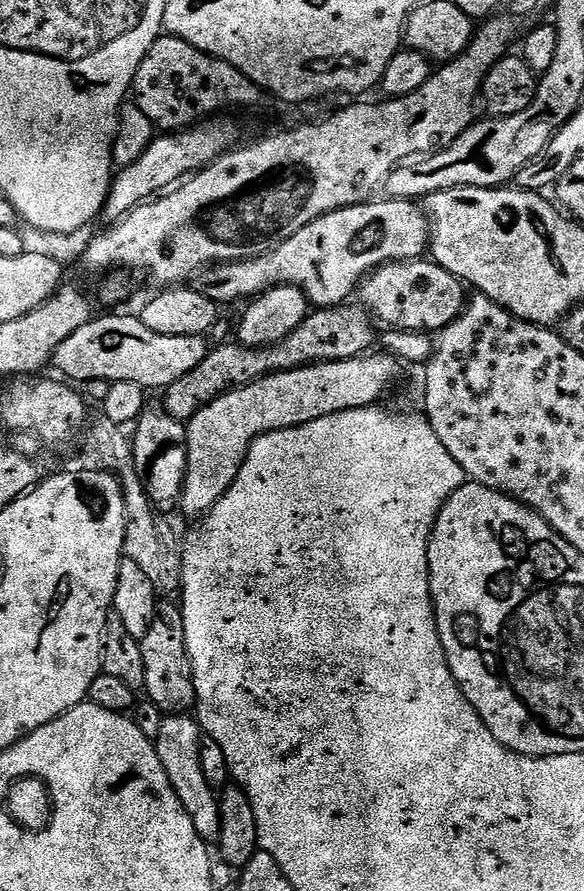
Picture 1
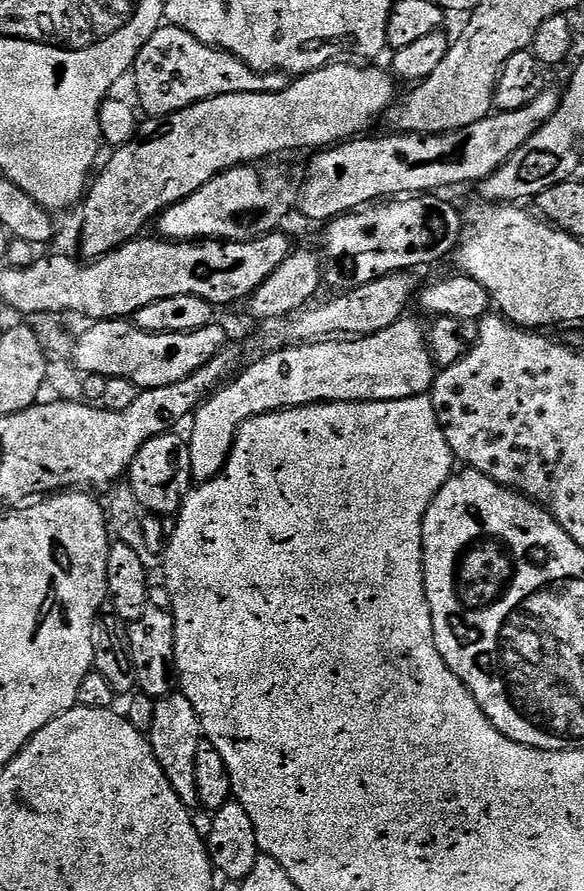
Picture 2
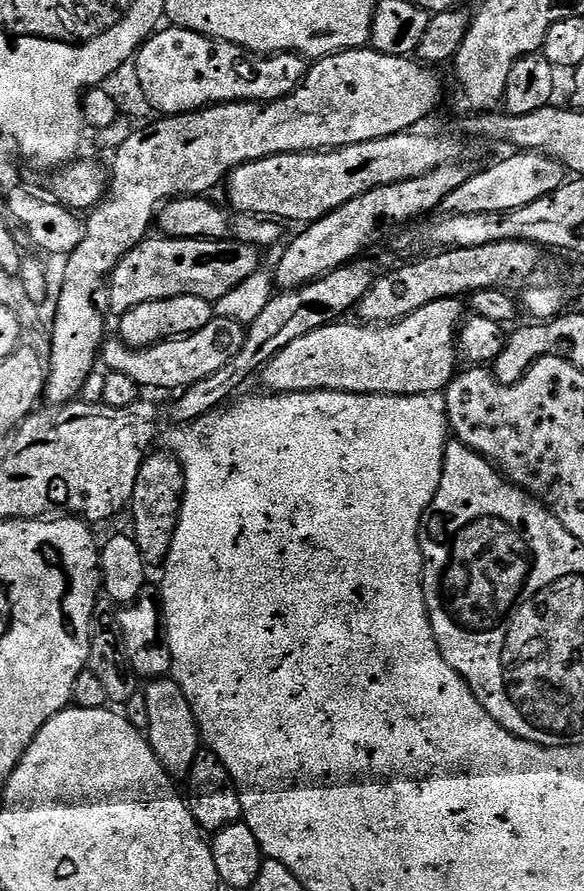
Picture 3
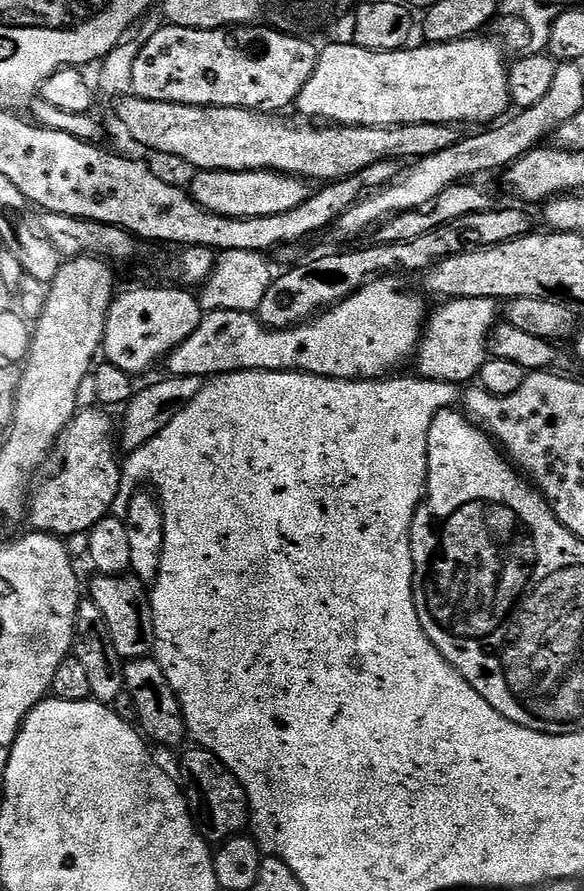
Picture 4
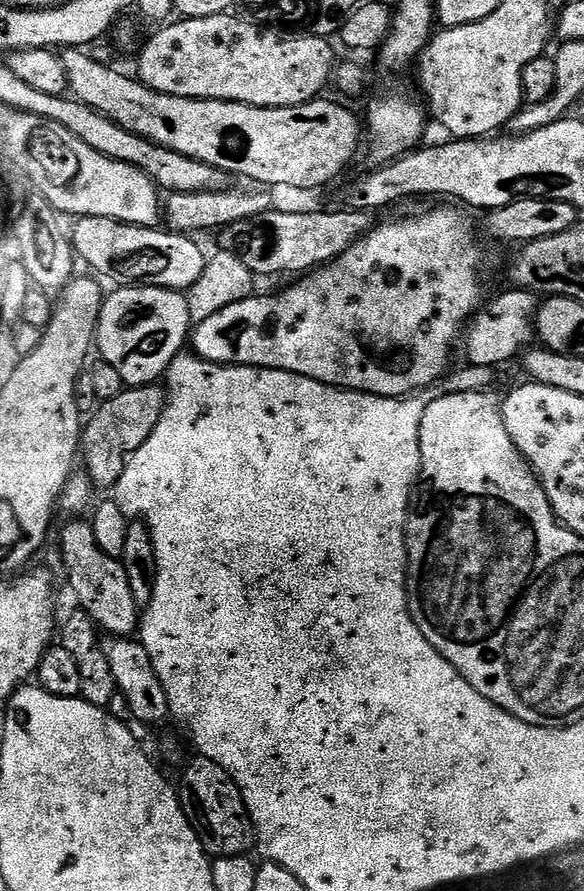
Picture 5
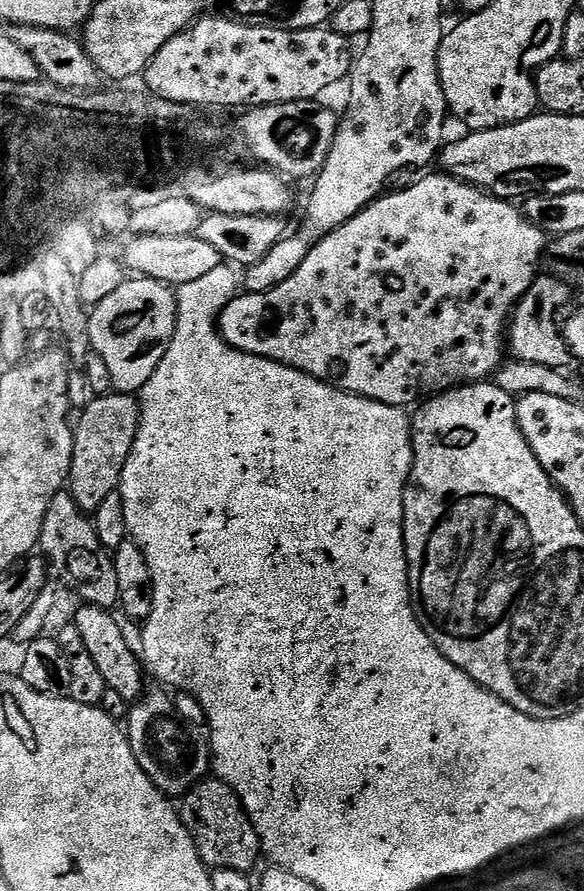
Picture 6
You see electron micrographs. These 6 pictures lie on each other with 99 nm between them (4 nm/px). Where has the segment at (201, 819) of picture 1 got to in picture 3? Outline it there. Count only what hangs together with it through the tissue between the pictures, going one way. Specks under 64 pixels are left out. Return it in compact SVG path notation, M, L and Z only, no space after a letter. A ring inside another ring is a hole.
M152 678L143 685L142 691L146 696L147 717L149 726L146 731L148 744L154 750L154 754L160 759L164 769L173 778L187 777L192 768L196 755L202 750L200 739L200 727L194 718L194 710L190 702L186 702L186 694L176 681L171 678Z

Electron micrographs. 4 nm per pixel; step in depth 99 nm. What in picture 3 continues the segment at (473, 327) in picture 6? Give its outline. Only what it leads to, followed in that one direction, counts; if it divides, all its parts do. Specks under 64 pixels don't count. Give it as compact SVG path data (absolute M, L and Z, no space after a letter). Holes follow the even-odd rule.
M213 318L206 326L202 326L202 330L191 332L188 336L181 336L171 340L162 340L159 344L153 344L151 348L142 348L133 350L127 344L119 339L109 339L102 348L102 364L109 372L121 372L130 378L134 378L134 382L140 385L141 389L148 388L176 388L175 390L183 390L189 385L206 379L208 375L214 374L220 370L222 366L231 361L238 354L240 347L243 346L245 325L239 324L236 318Z

